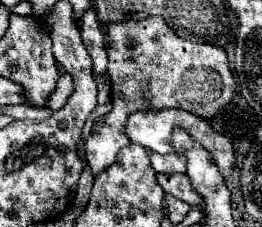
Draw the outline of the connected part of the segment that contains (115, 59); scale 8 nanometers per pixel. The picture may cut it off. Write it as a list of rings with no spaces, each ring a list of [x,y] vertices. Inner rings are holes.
[[[159,16],[109,24],[107,40],[107,72],[111,78],[113,110],[105,116],[103,128],[97,134],[91,134],[85,142],[87,162],[91,166],[93,176],[107,170],[115,162],[119,150],[131,144],[125,132],[125,124],[135,110],[179,108],[209,120],[225,104],[229,104],[235,94],[237,80],[229,68],[225,50],[211,44],[193,44],[189,40],[179,38]],[[143,88],[149,90],[149,98],[143,96]]]

